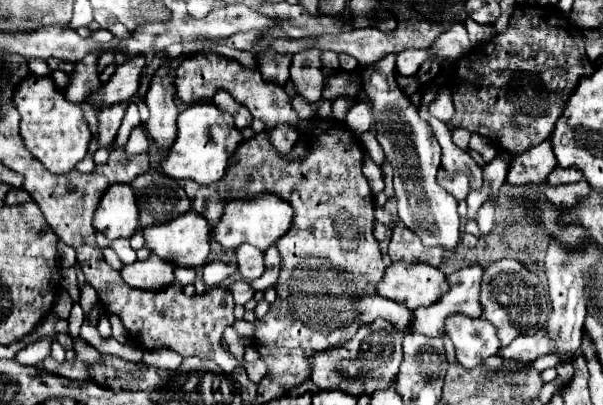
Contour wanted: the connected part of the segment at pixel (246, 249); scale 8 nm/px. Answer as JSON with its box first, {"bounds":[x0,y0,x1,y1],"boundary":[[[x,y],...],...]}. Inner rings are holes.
{"bounds":[237,244,263,280],"boundary":[[[241,244],[237,248],[239,274],[247,280],[255,280],[263,274],[263,252],[251,244]]]}

